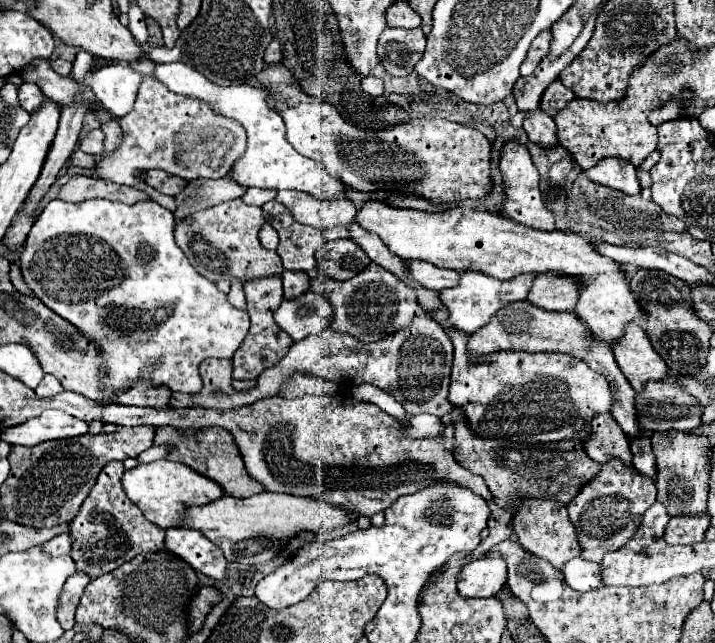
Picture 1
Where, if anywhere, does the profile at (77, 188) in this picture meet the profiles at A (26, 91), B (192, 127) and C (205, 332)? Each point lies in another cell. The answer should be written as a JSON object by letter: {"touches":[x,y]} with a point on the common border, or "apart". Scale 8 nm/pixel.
{"A":"apart","B":{"touches":[113,181]},"C":{"touches":[104,199]}}

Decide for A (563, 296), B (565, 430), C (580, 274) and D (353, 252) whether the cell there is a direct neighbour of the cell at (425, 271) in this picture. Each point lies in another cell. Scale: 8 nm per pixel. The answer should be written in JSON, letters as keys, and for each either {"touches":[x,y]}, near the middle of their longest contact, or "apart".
{"A":"apart","B":{"touches":[417,281]},"C":{"touches":[434,265]},"D":"apart"}

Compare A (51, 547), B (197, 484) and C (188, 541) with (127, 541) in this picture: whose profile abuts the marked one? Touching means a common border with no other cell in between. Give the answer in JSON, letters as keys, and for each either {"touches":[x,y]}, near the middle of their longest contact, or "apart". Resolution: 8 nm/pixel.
{"A":{"touches":[71,542]},"B":{"touches":[138,506]},"C":{"touches":[164,538]}}

